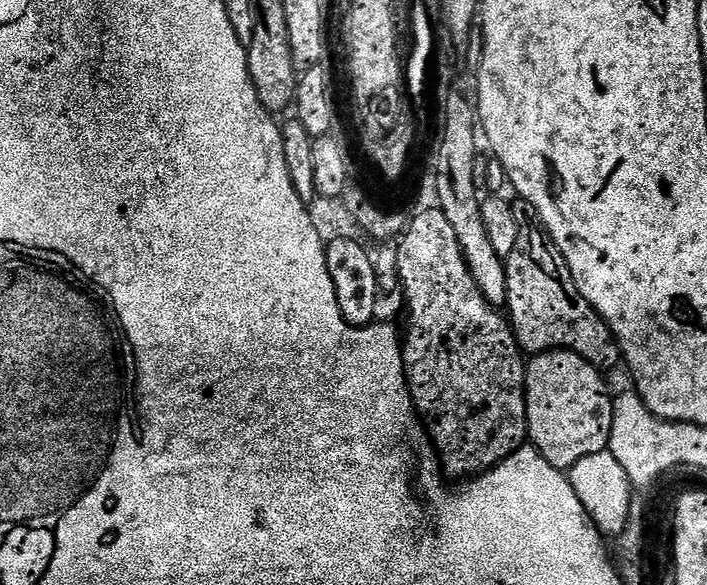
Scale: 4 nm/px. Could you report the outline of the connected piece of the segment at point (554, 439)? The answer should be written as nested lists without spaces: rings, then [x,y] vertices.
[[[557,350],[541,352],[533,355],[526,364],[524,378],[524,397],[528,403],[528,426],[526,436],[531,447],[538,449],[550,462],[550,466],[567,470],[582,458],[590,458],[590,454],[598,454],[607,449],[612,429],[613,397],[608,397],[608,388],[604,385],[601,369],[595,368],[588,360],[583,360],[577,352]]]

